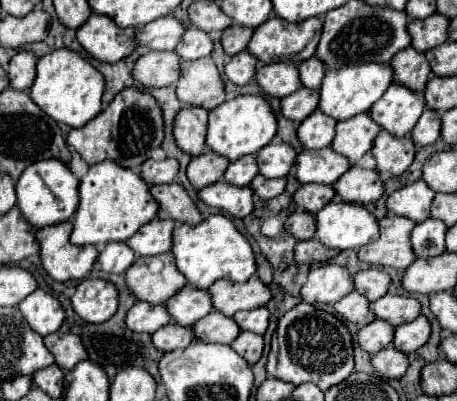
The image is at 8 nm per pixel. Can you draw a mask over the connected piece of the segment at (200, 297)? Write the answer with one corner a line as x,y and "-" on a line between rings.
183,286
165,302
165,306
173,322
179,326
191,326
191,322
207,316
213,308
211,300
207,298
207,290
191,290
191,286

